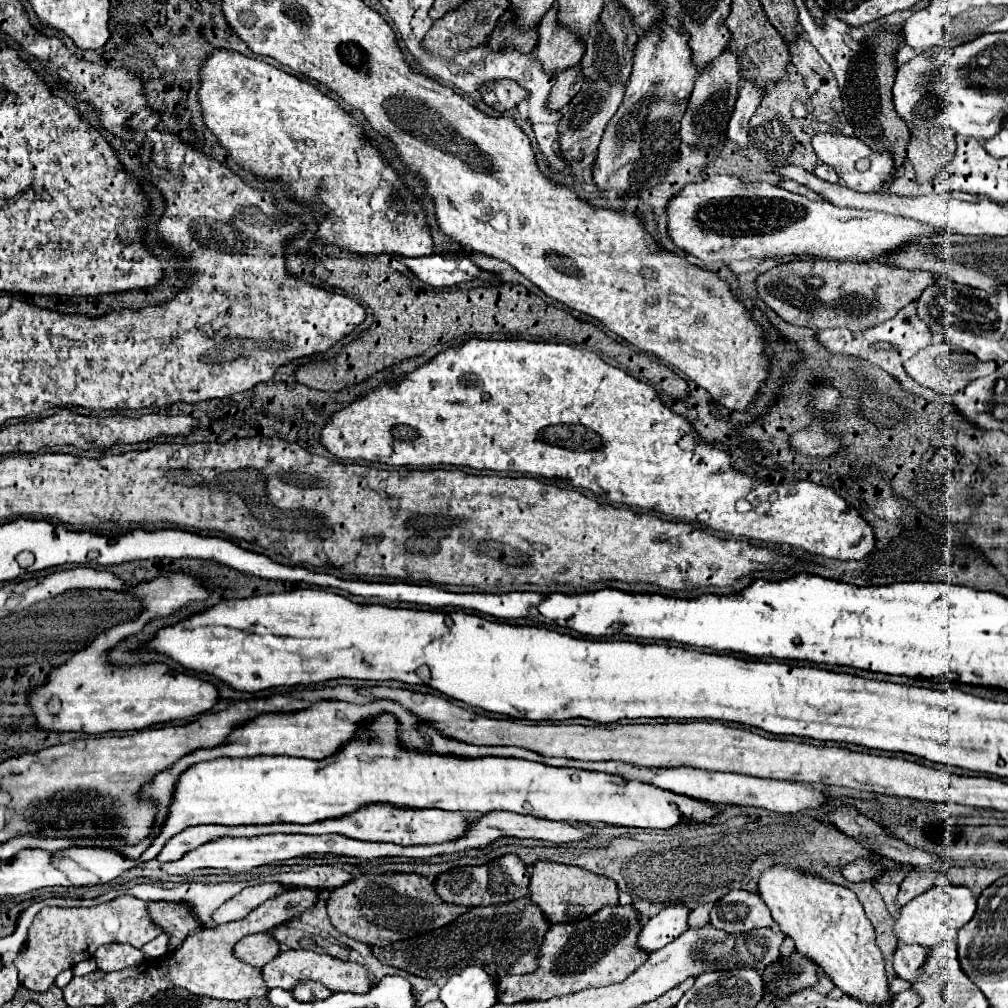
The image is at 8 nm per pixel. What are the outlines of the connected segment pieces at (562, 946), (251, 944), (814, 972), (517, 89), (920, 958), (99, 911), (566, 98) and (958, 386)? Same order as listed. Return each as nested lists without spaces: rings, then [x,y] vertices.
[[[610,904],[600,908],[596,916],[576,920],[574,924],[554,924],[540,946],[540,962],[532,974],[506,976],[498,982],[498,1000],[504,1004],[524,1000],[550,1000],[564,994],[574,994],[592,986],[612,986],[626,980],[650,952],[638,946],[642,922],[638,910],[628,904]]]
[[[260,932],[260,934],[252,934],[236,942],[234,952],[238,960],[244,960],[250,966],[262,968],[280,952],[280,944],[270,934]]]
[[[792,952],[788,958],[778,958],[770,966],[766,966],[764,980],[764,1000],[786,1000],[790,994],[806,988],[814,988],[824,972],[812,964],[800,952]]]
[[[498,80],[488,86],[480,88],[482,98],[488,106],[492,106],[498,112],[506,112],[510,108],[516,108],[522,100],[526,100],[530,94],[522,86],[518,86],[512,80]]]
[[[898,944],[894,952],[894,970],[896,976],[914,982],[918,978],[918,970],[926,960],[926,948],[918,944]]]
[[[118,896],[106,904],[98,904],[92,908],[42,908],[28,930],[26,948],[16,956],[14,966],[20,972],[20,984],[35,992],[46,991],[66,968],[90,956],[94,956],[96,948],[108,942],[124,942],[136,948],[142,948],[162,933],[148,918],[146,902],[134,896]]]
[[[574,66],[574,68],[568,68],[568,70],[560,72],[556,76],[554,88],[548,94],[546,108],[550,112],[560,112],[578,94],[582,82],[584,82],[584,76],[580,72],[580,66]]]
[[[940,342],[940,344],[932,344],[932,346],[920,350],[916,356],[906,360],[904,370],[920,386],[926,386],[926,388],[940,392],[940,394],[956,394],[958,390],[962,390],[972,380],[990,374],[994,370],[994,362],[980,362],[970,352],[952,348],[948,342]]]

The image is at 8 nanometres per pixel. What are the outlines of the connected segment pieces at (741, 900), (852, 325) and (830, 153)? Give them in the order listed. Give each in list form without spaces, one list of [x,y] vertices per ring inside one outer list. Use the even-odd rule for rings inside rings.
[[[732,890],[710,910],[710,924],[728,934],[750,932],[754,928],[774,926],[768,906],[758,894],[746,890]]]
[[[794,260],[760,274],[756,278],[756,292],[766,306],[770,306],[788,324],[812,330],[866,330],[872,324],[880,324],[896,316],[900,308],[920,298],[924,288],[932,286],[934,280],[936,276],[930,272],[902,270],[884,262],[860,264],[838,260]]]
[[[816,134],[812,138],[812,146],[816,156],[832,166],[838,176],[846,182],[848,188],[852,190],[860,190],[860,192],[878,192],[882,188],[882,184],[892,176],[894,172],[894,162],[892,156],[888,152],[874,152],[872,148],[868,148],[862,140],[854,138],[854,136],[844,136],[844,134]],[[862,162],[866,162],[866,166],[862,166]]]

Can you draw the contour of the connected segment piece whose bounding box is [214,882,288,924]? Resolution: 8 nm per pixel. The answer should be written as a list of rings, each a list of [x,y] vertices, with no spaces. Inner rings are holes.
[[[278,882],[248,886],[214,912],[214,922],[216,924],[226,924],[226,922],[232,922],[232,920],[242,920],[244,916],[248,916],[250,910],[258,908],[268,898],[274,898],[276,894],[286,892],[286,890],[288,888],[284,884],[278,884]]]

